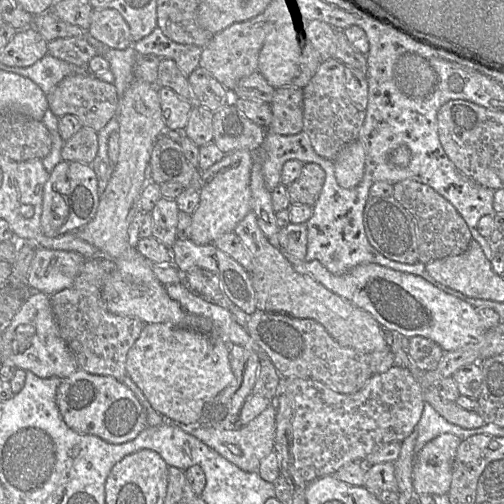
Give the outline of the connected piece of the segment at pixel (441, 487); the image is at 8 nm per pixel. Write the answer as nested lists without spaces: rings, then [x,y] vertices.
[[[445,433],[426,443],[413,465],[415,496],[448,494],[453,463],[461,442],[456,435]]]

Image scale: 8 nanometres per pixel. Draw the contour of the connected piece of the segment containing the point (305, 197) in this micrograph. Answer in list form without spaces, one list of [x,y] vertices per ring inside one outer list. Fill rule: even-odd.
[[[303,164],[299,176],[286,186],[291,204],[313,206],[320,195],[324,181],[325,172],[318,164]]]

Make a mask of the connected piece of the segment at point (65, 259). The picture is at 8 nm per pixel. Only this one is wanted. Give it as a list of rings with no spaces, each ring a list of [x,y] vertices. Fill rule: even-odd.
[[[39,247],[29,267],[27,285],[51,296],[73,285],[85,261],[76,252]]]

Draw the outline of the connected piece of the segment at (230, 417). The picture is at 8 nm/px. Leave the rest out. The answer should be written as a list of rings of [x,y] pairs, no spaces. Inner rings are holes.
[[[230,344],[229,361],[233,381],[207,402],[196,422],[204,428],[235,429],[240,409],[251,392],[258,374],[260,360],[256,352]]]

